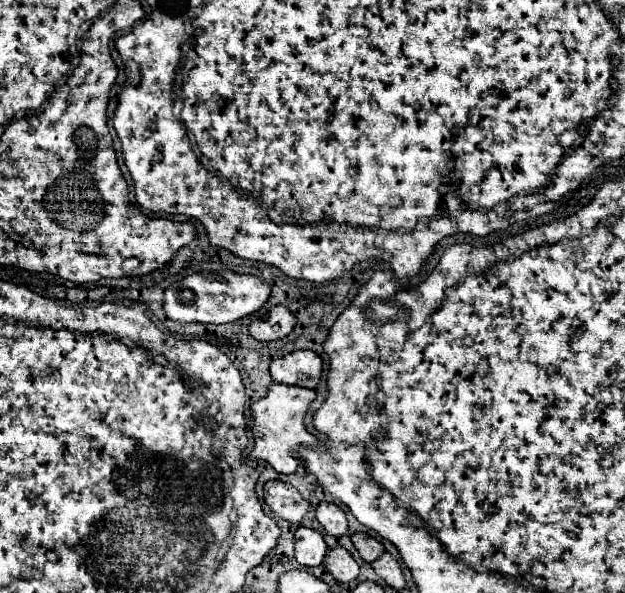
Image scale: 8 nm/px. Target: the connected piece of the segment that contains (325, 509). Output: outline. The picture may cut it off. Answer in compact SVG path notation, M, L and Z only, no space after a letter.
M321 502L317 506L317 520L331 536L343 536L347 532L347 518L345 512L335 502Z

